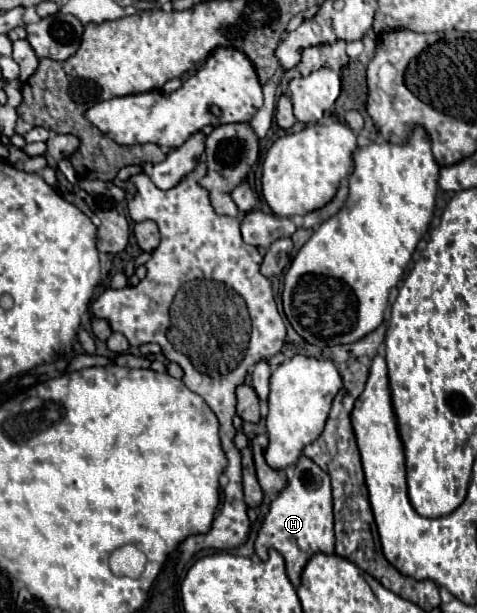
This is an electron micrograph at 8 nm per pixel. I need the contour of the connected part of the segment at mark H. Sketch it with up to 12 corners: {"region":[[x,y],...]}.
{"region":[[305,455],[269,505],[255,553],[299,587],[335,547],[329,475]]}

